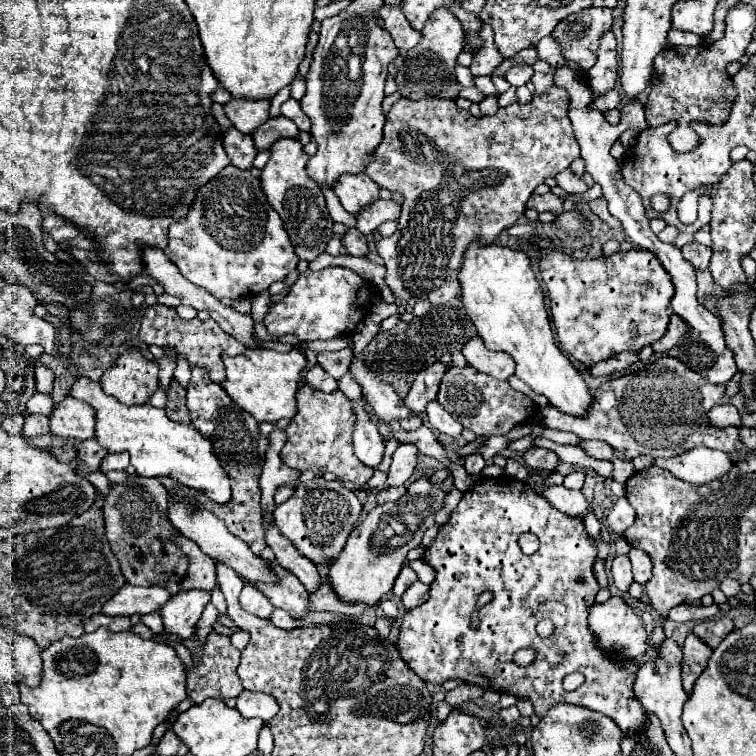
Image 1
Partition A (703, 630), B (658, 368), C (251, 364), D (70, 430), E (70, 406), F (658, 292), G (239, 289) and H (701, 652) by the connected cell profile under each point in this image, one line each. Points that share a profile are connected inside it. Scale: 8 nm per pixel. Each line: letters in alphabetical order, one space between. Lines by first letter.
A
B
C
D E
F
G
H

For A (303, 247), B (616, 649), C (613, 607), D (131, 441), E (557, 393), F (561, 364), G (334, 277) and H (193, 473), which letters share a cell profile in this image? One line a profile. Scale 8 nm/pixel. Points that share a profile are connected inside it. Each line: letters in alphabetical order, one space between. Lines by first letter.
A
B C
D H
E F
G

